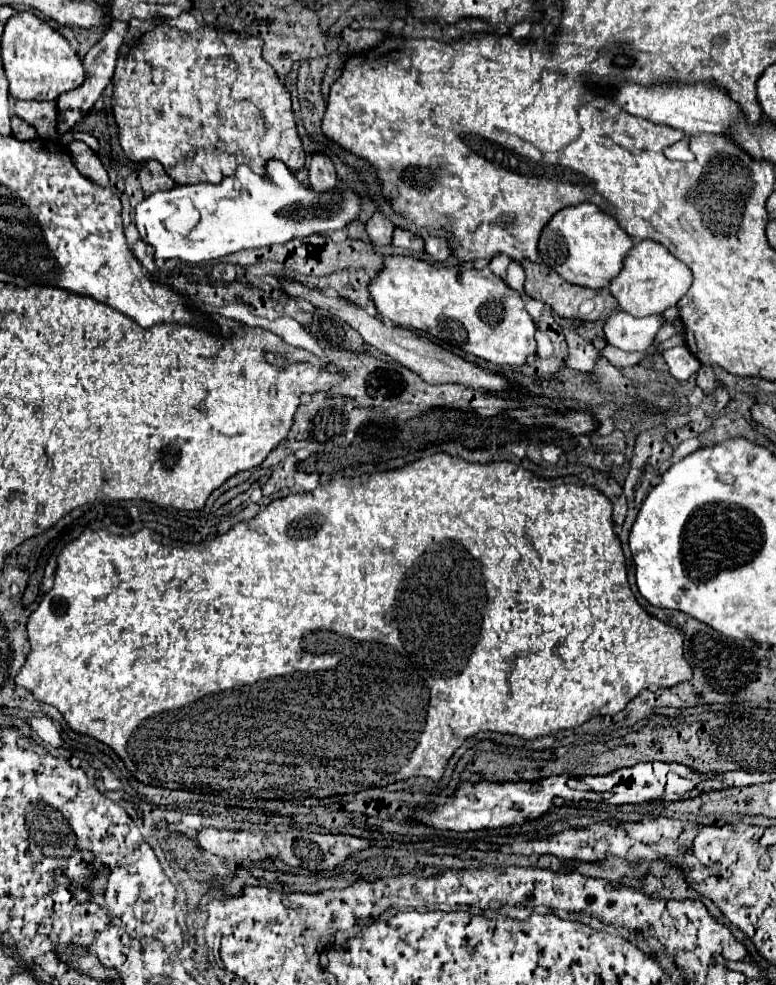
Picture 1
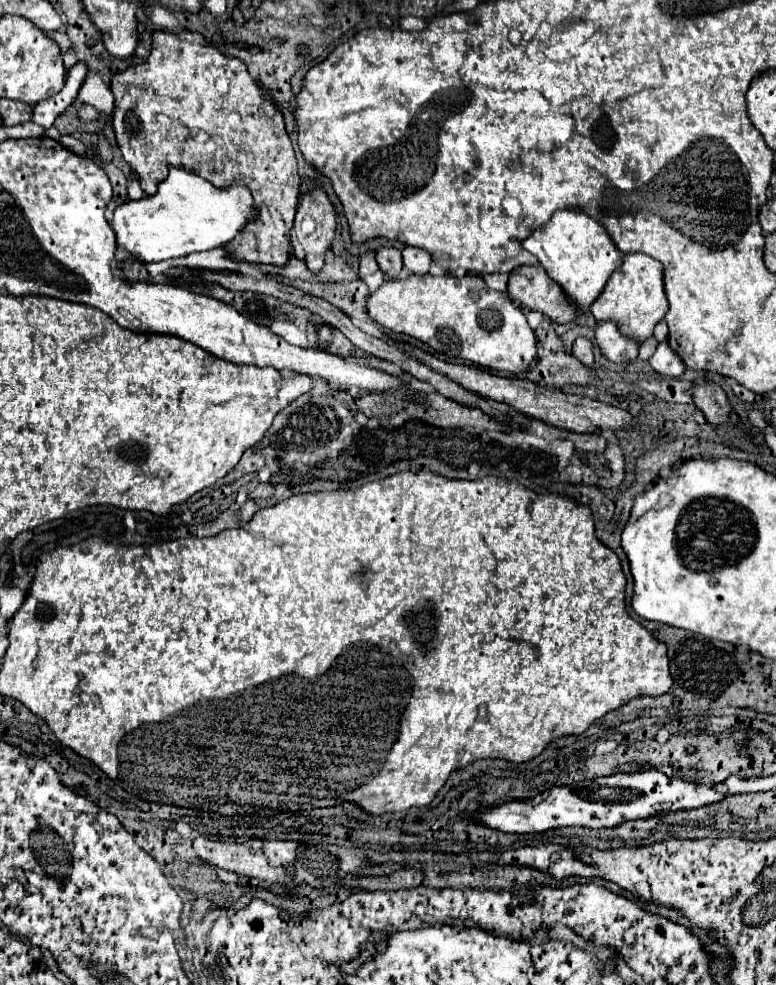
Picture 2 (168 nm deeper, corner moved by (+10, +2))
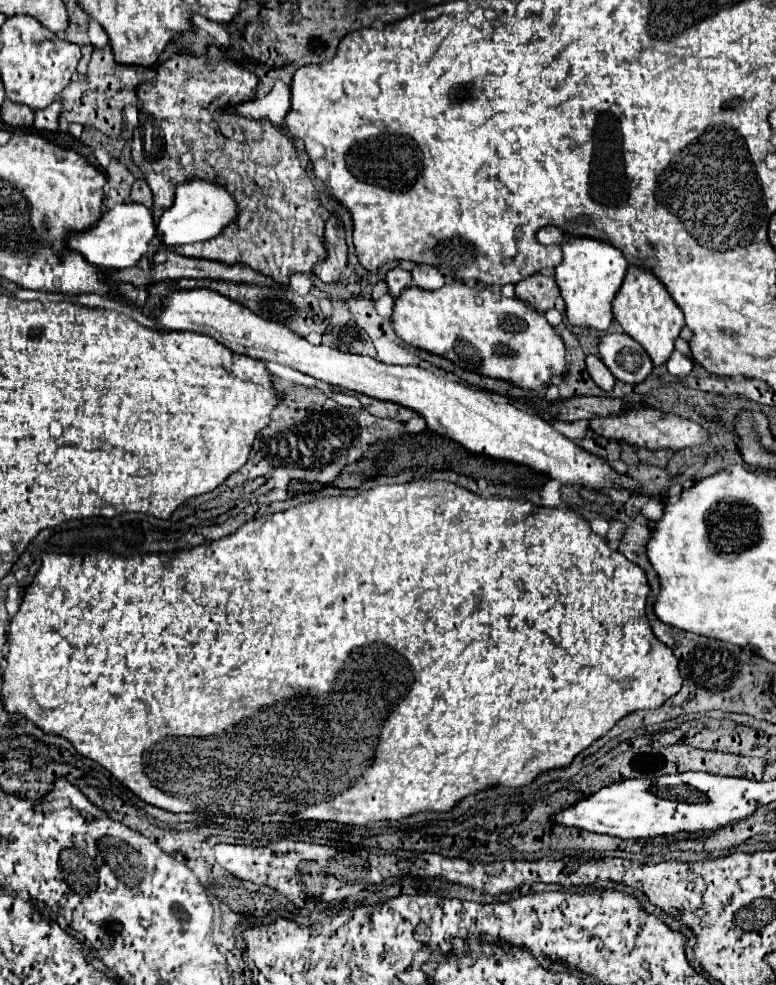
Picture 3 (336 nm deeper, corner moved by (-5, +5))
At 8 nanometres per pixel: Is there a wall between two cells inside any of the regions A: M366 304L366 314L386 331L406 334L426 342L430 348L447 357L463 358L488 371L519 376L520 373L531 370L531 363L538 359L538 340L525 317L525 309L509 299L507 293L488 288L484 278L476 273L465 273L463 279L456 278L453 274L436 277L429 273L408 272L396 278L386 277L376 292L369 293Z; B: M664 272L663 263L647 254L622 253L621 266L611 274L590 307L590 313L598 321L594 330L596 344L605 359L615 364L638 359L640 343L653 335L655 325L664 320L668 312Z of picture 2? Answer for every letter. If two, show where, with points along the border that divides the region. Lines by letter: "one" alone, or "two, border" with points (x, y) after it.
A: one
B: two, border (598, 322), (611, 319), (618, 325), (623, 334), (634, 337), (640, 342)

